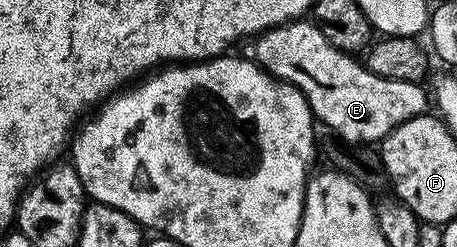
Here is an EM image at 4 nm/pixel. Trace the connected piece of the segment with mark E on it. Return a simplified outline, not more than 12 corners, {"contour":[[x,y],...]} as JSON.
{"contour":[[312,20],[243,53],[294,85],[340,140],[369,147],[430,112],[424,84],[383,79]]}

